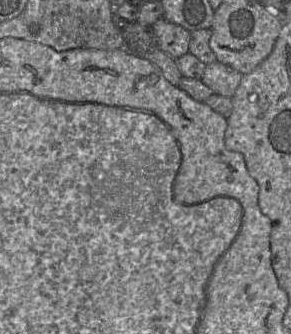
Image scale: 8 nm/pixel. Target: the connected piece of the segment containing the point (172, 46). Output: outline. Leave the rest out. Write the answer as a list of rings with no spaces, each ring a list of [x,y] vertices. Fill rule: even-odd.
[[[160,18],[153,24],[158,47],[174,59],[189,52],[190,33],[182,26]]]

